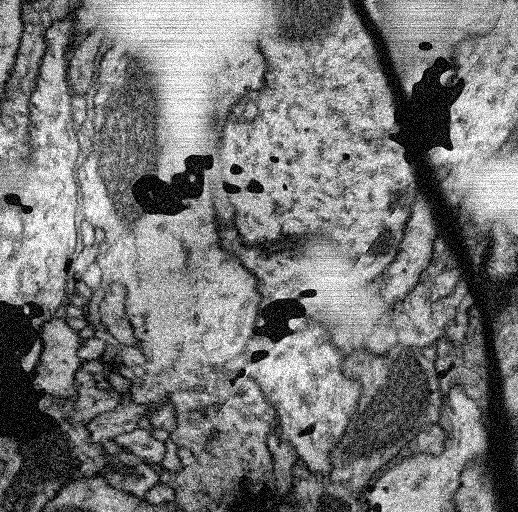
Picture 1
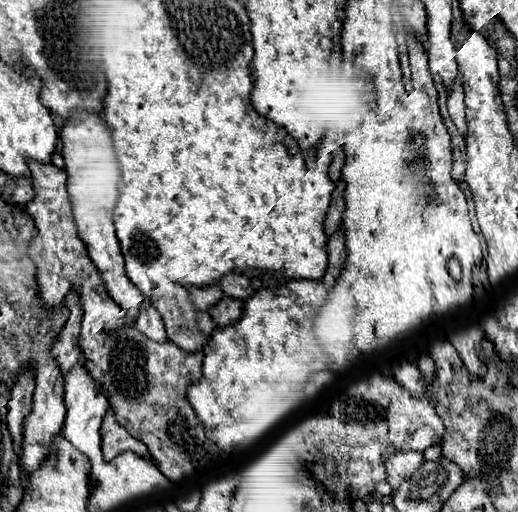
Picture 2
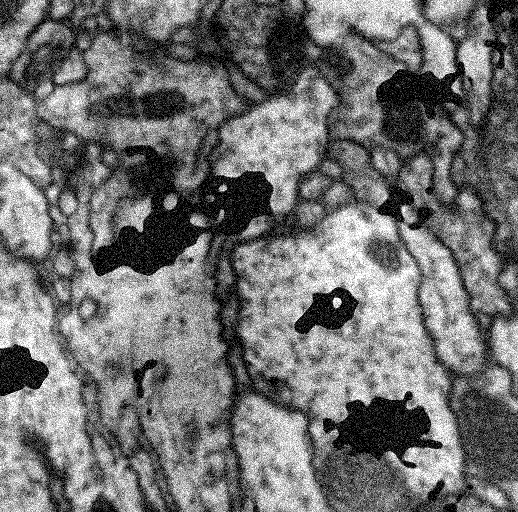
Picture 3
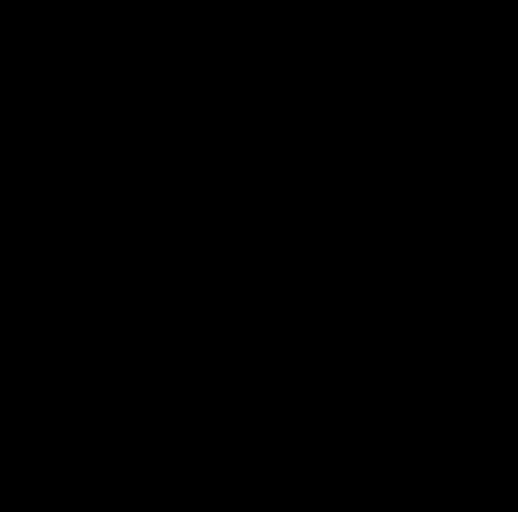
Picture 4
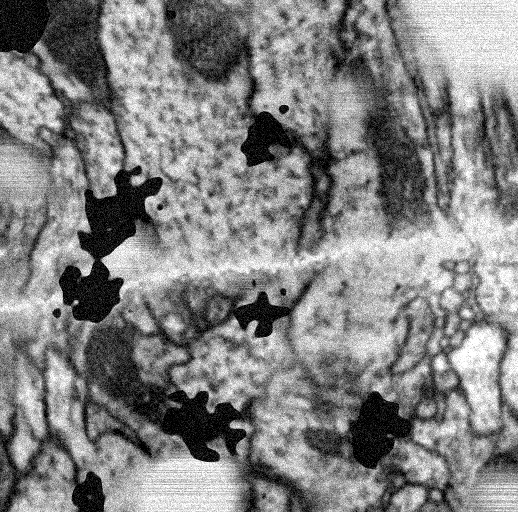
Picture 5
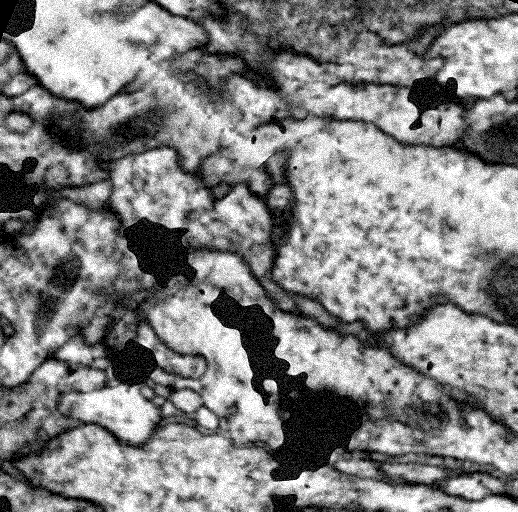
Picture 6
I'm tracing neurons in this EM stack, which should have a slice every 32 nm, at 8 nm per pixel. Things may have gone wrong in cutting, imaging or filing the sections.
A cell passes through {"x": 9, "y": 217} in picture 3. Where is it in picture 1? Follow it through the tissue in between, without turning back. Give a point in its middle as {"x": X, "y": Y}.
{"x": 52, "y": 379}

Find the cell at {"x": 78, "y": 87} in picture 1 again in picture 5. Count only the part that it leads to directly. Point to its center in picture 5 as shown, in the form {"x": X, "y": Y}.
{"x": 434, "y": 74}

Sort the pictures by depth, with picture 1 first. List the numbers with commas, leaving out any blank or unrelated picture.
1, 5, 6, 2, 3

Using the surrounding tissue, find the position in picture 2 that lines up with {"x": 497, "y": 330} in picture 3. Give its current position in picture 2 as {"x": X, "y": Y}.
{"x": 45, "y": 144}

